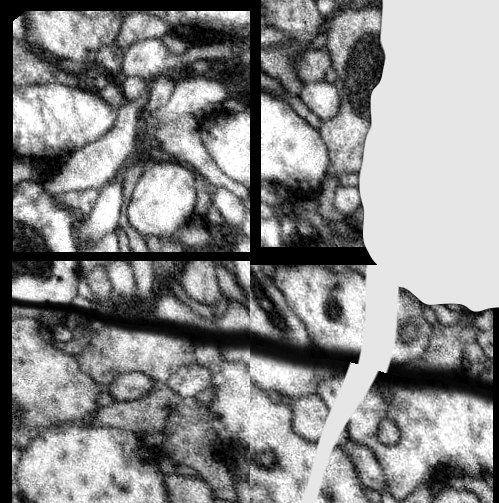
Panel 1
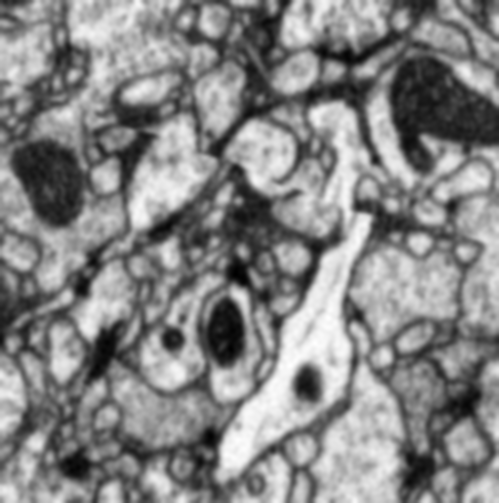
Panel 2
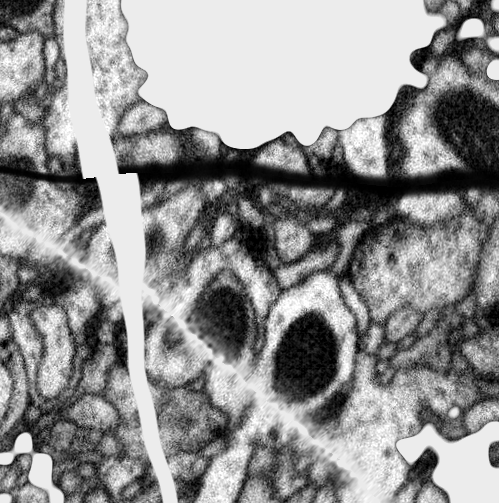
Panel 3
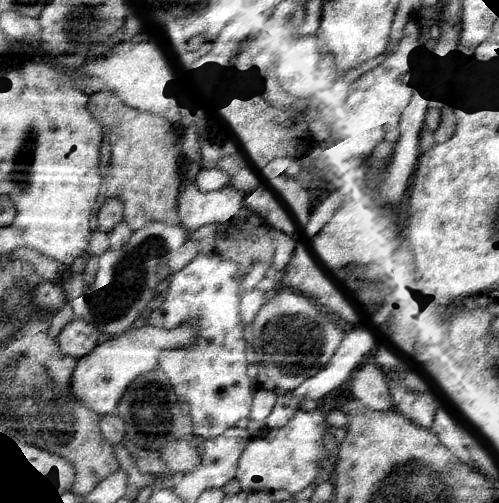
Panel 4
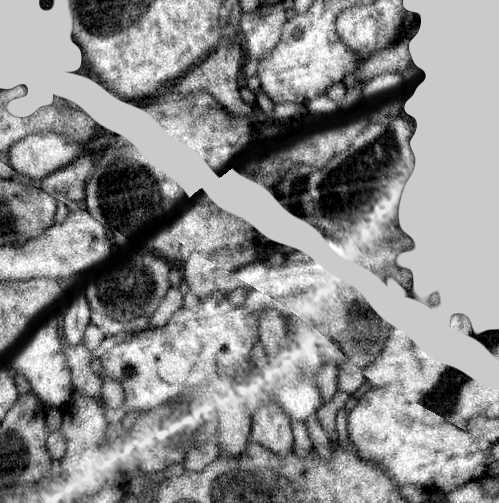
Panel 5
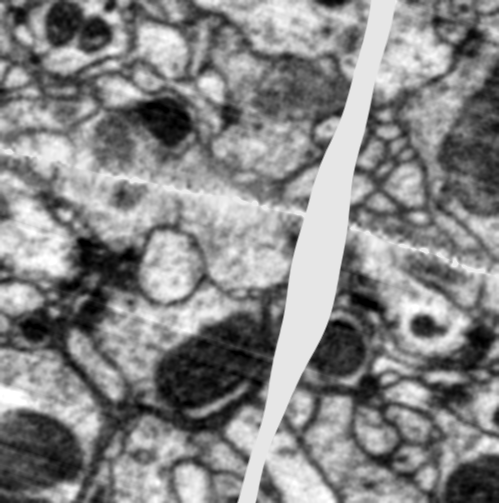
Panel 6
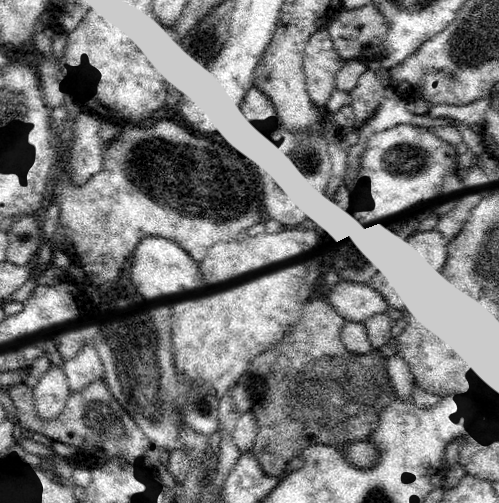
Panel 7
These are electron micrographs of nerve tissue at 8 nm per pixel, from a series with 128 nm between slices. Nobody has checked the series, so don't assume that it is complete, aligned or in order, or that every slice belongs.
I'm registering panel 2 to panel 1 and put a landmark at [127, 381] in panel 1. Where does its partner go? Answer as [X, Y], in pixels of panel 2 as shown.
[435, 320]

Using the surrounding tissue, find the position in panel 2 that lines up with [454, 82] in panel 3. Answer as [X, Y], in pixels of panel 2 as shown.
[428, 69]

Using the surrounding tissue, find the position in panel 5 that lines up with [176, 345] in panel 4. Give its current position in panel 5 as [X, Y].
[198, 368]

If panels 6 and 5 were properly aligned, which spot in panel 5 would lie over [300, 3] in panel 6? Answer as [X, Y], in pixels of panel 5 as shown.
[449, 373]

